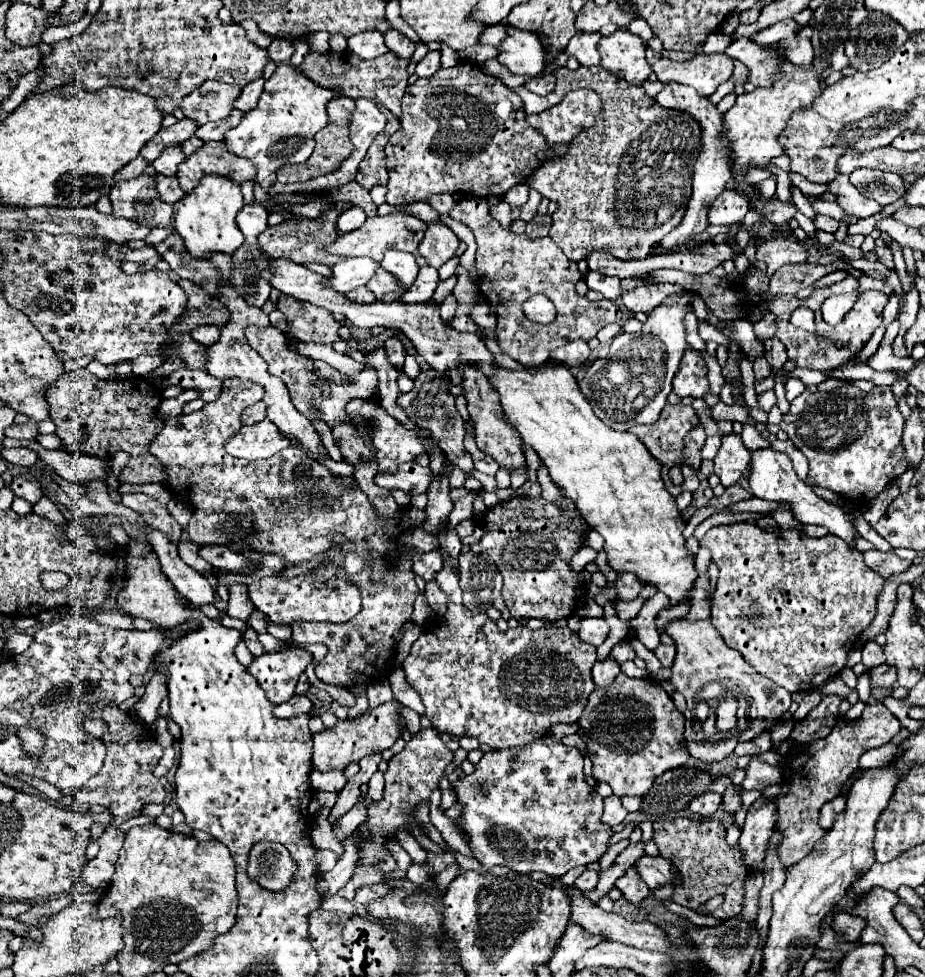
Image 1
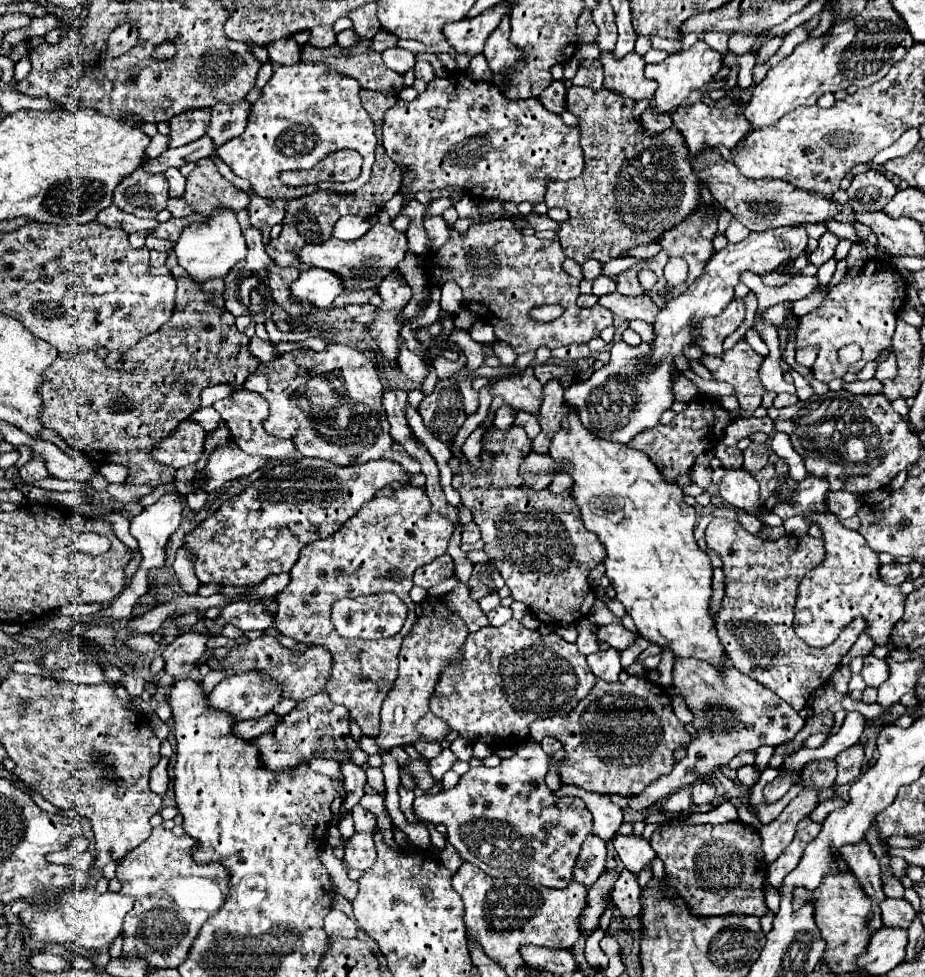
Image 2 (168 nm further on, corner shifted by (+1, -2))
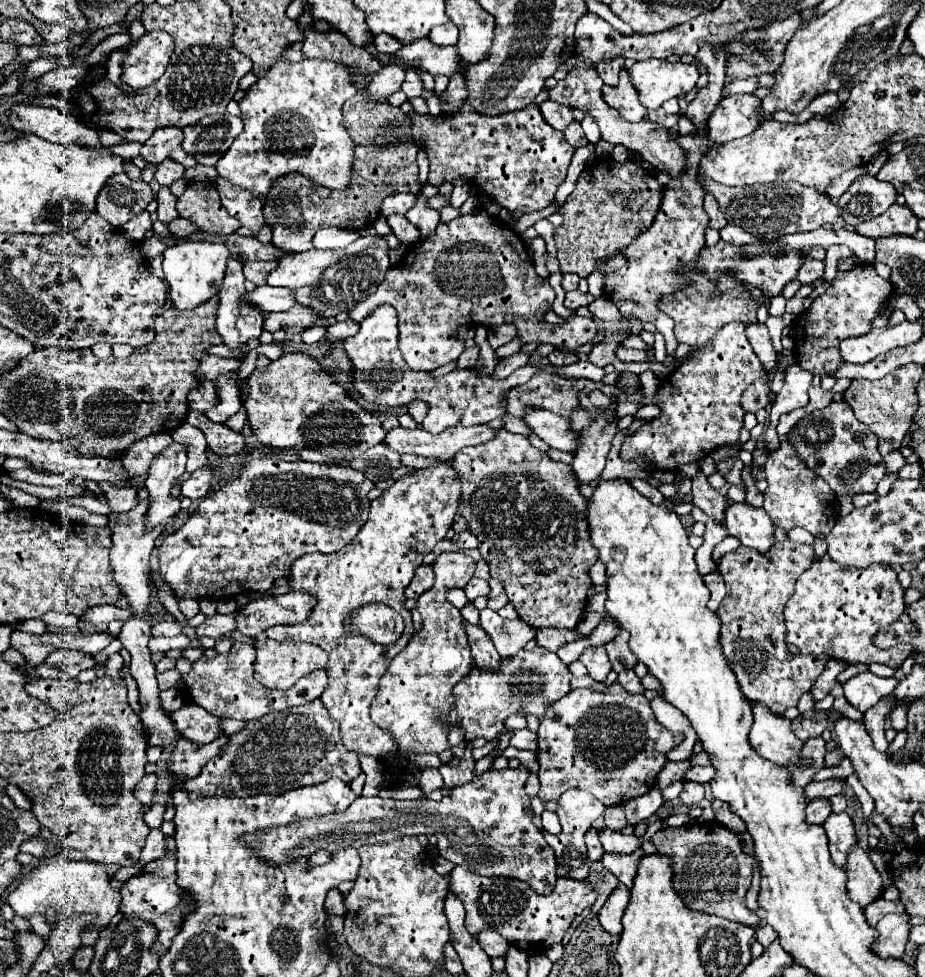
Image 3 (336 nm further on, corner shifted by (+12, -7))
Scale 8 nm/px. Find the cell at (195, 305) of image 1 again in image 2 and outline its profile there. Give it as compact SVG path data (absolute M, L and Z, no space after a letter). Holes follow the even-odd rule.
M179 277L177 279L177 299L175 299L175 311L171 315L171 319L157 331L157 333L151 333L147 335L145 339L141 339L133 349L129 349L127 353L123 353L123 359L119 359L117 363L113 365L107 365L101 357L97 357L95 351L91 353L59 353L57 359L43 371L43 383L39 385L39 395L43 399L43 409L39 413L39 421L43 423L43 427L47 429L53 429L55 433L59 433L73 449L77 449L83 457L91 459L93 463L97 465L105 465L105 463L123 463L129 467L129 477L127 477L127 483L131 485L161 485L161 483L173 483L175 479L175 469L171 467L165 467L165 465L159 465L159 463L153 463L151 461L151 447L155 441L161 441L161 437L167 433L171 433L179 423L183 423L185 419L191 417L191 413L195 413L197 409L201 409L201 391L205 387L211 387L211 385L221 385L221 383L229 383L229 385L235 385L237 389L243 387L243 381L249 377L249 373L253 373L257 367L259 367L259 361L255 357L249 355L249 337L239 333L237 327L235 327L235 317L231 317L231 313L227 313L227 309L219 309L213 305L213 295L203 291L195 281L191 281L189 277Z

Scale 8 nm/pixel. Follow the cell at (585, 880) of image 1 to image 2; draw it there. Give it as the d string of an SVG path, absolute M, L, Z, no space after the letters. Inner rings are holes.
M589 835L583 845L573 868L573 880L590 888L601 873L606 870L606 842L595 835Z

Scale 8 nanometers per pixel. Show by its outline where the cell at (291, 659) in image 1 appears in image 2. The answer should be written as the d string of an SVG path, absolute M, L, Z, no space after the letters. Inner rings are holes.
M239 673L239 677L223 679L207 695L207 707L223 711L235 721L267 715L277 703L279 691L275 685L267 685L263 673Z

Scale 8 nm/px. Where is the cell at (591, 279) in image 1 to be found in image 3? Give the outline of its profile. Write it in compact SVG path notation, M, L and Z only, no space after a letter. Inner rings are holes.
M574 290L574 292L566 292L564 306L570 308L570 310L574 310L574 308L578 308L578 306L588 306L588 304L592 304L592 302L594 302L594 296L592 296L590 292L582 294L580 290Z

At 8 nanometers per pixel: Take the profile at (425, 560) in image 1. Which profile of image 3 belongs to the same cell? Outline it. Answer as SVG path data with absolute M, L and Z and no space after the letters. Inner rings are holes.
M432 564L420 566L412 578L412 582L406 588L406 598L418 598L422 592L426 592L428 588L432 588L434 582L434 570Z

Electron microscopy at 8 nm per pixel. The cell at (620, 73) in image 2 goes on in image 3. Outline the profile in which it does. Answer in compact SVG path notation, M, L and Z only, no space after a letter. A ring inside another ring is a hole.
M624 68L620 72L618 86L604 86L602 96L608 106L616 108L622 118L628 122L640 122L646 116L646 108L640 102L640 94L636 94L636 88L632 86L632 80L628 78L628 70Z

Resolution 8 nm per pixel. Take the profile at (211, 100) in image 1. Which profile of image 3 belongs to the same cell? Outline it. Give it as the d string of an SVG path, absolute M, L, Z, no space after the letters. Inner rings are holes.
M174 126L160 128L156 130L156 134L152 134L152 138L148 138L148 142L144 142L142 158L150 164L160 164L170 156L174 148L180 148L182 138L184 138L184 132L176 130Z

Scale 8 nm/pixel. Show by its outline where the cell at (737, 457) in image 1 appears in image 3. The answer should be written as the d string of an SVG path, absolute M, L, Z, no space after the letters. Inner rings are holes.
M730 502L724 516L730 536L740 538L742 546L766 552L774 544L774 524L768 514L764 514L764 508L756 508L748 502Z

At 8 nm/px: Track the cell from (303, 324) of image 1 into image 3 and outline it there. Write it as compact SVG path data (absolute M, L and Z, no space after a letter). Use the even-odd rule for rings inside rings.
M246 262L244 264L244 276L246 280L264 286L268 274L272 272L272 268L276 266L276 262Z

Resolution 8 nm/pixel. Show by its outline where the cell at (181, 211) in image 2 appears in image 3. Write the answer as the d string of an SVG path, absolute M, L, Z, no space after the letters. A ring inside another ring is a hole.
M176 218L176 222L172 222L172 226L168 226L168 230L174 232L174 234L178 234L178 236L188 236L188 234L192 234L198 228L194 224L186 222L184 218Z

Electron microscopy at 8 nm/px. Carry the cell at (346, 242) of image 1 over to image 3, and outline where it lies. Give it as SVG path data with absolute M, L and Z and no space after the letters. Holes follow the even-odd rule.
M360 236L342 250L306 250L296 254L282 254L278 266L270 272L270 286L288 286L296 292L300 304L312 306L320 316L330 318L342 310L352 310L356 302L376 292L390 268L388 242L384 236Z

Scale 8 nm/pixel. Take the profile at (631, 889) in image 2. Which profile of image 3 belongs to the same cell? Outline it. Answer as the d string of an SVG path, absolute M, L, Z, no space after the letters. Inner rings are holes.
M618 884L612 894L608 896L606 904L600 908L598 918L606 932L620 934L622 932L622 914L626 910L626 904L630 900L630 890L624 884Z

